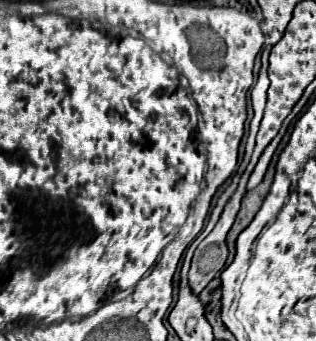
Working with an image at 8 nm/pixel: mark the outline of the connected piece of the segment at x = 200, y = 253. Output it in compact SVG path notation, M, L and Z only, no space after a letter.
M238 187L238 191L232 195L228 205L224 207L224 213L212 233L198 245L190 271L188 271L188 285L194 295L198 295L208 281L212 281L222 269L228 259L228 247L226 247L226 233L230 231L234 217L240 209L240 199L244 195L244 187Z

